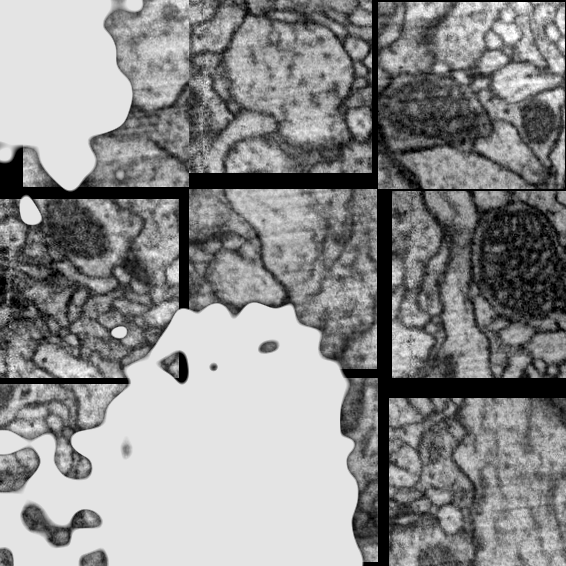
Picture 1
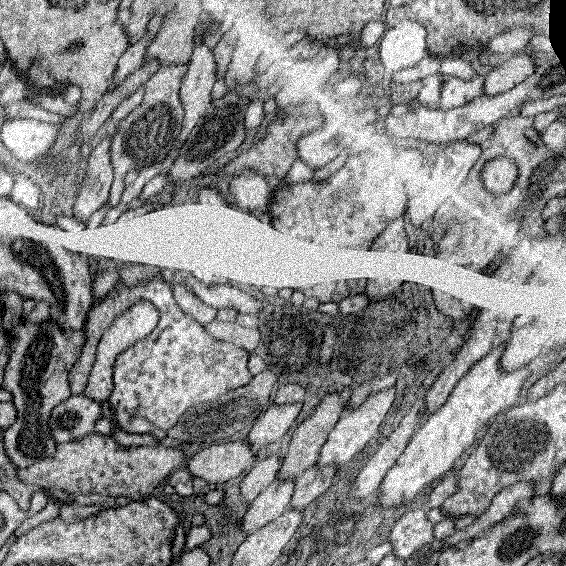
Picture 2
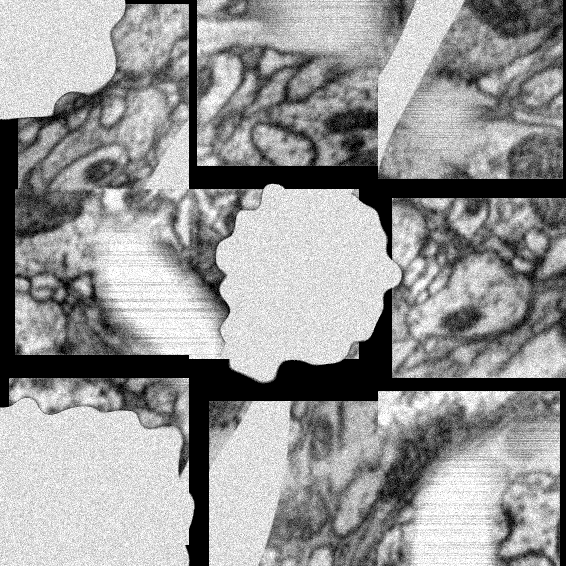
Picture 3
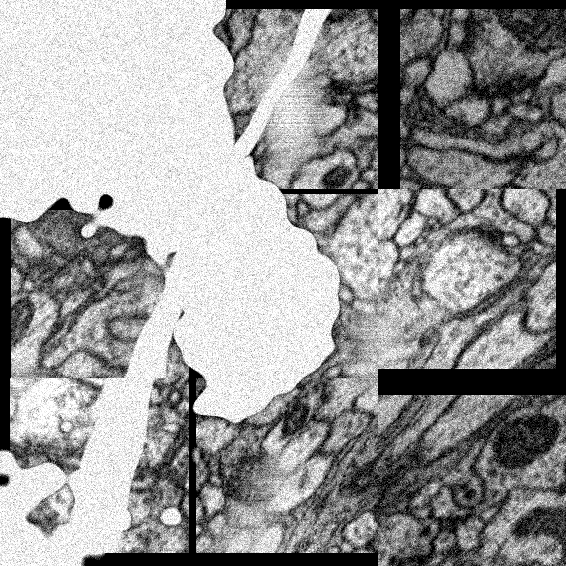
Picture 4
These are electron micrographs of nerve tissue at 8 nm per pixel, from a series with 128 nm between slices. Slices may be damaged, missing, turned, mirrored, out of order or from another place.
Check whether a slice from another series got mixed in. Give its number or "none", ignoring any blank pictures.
1

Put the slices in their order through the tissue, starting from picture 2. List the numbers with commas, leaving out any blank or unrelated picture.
2, 4, 3

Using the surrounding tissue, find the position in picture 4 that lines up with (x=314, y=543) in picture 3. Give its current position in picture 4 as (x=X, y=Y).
(x=274, y=501)

